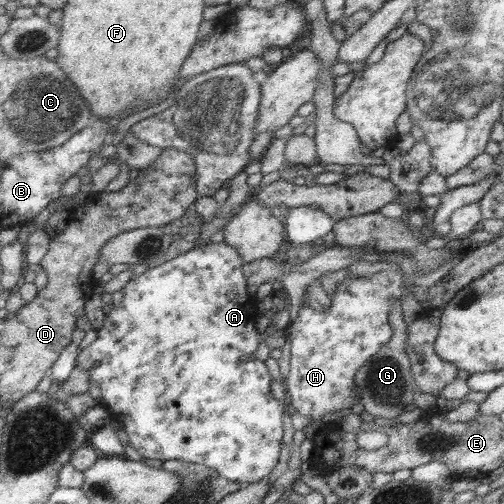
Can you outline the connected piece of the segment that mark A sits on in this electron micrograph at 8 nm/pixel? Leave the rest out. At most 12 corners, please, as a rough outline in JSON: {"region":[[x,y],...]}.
{"region":[[233,247],[135,275],[76,366],[146,460],[241,486],[286,402]]}

